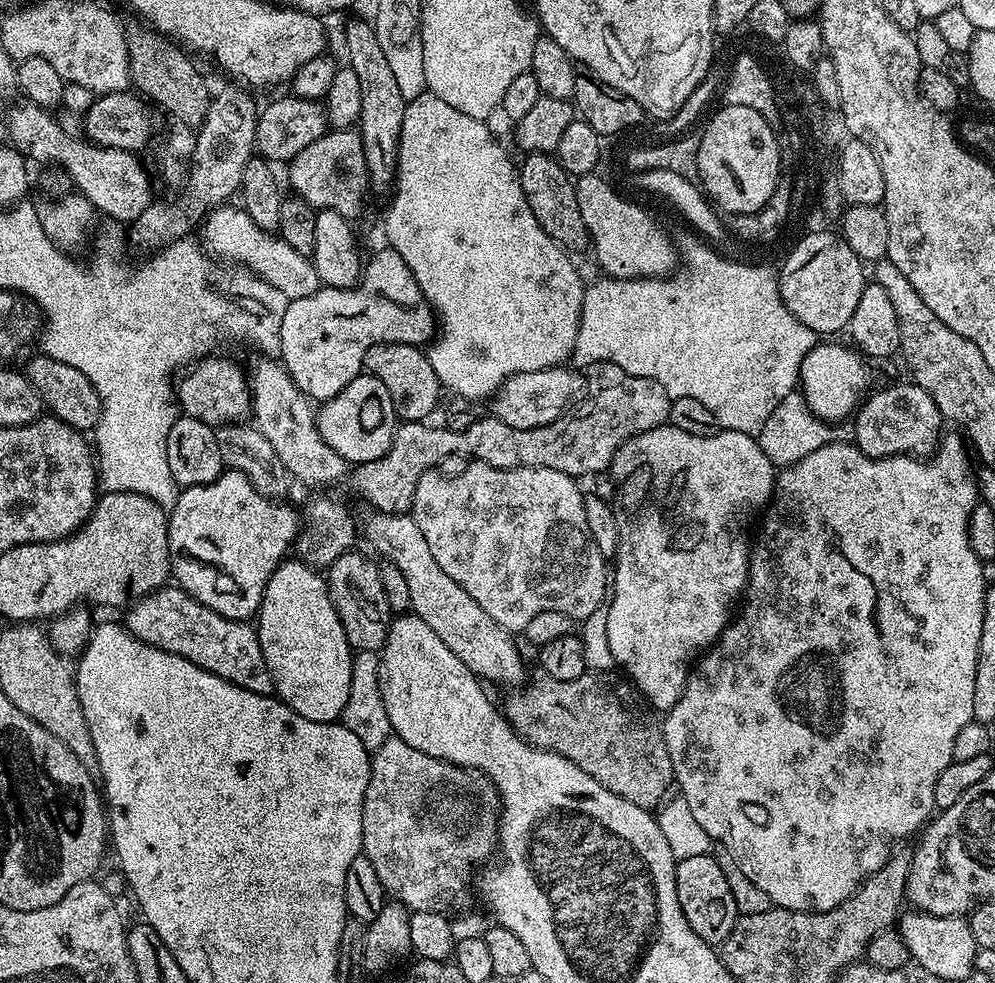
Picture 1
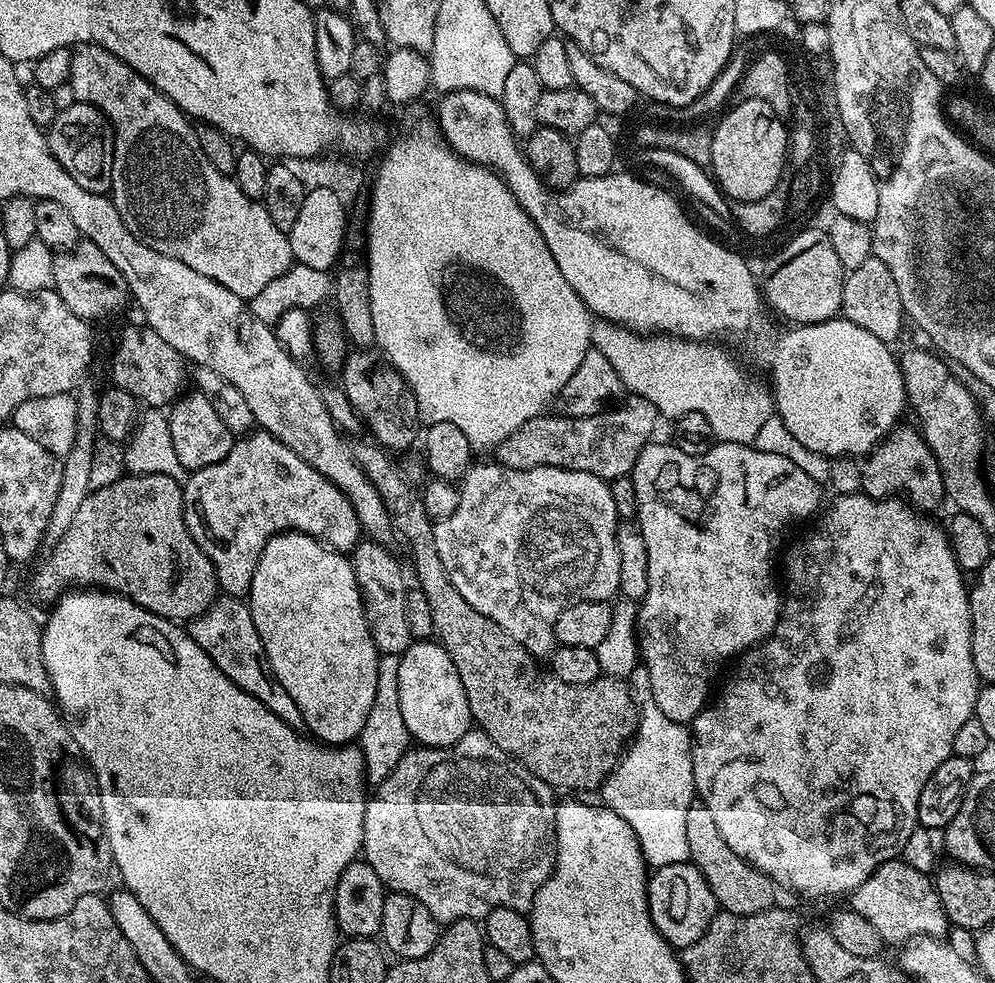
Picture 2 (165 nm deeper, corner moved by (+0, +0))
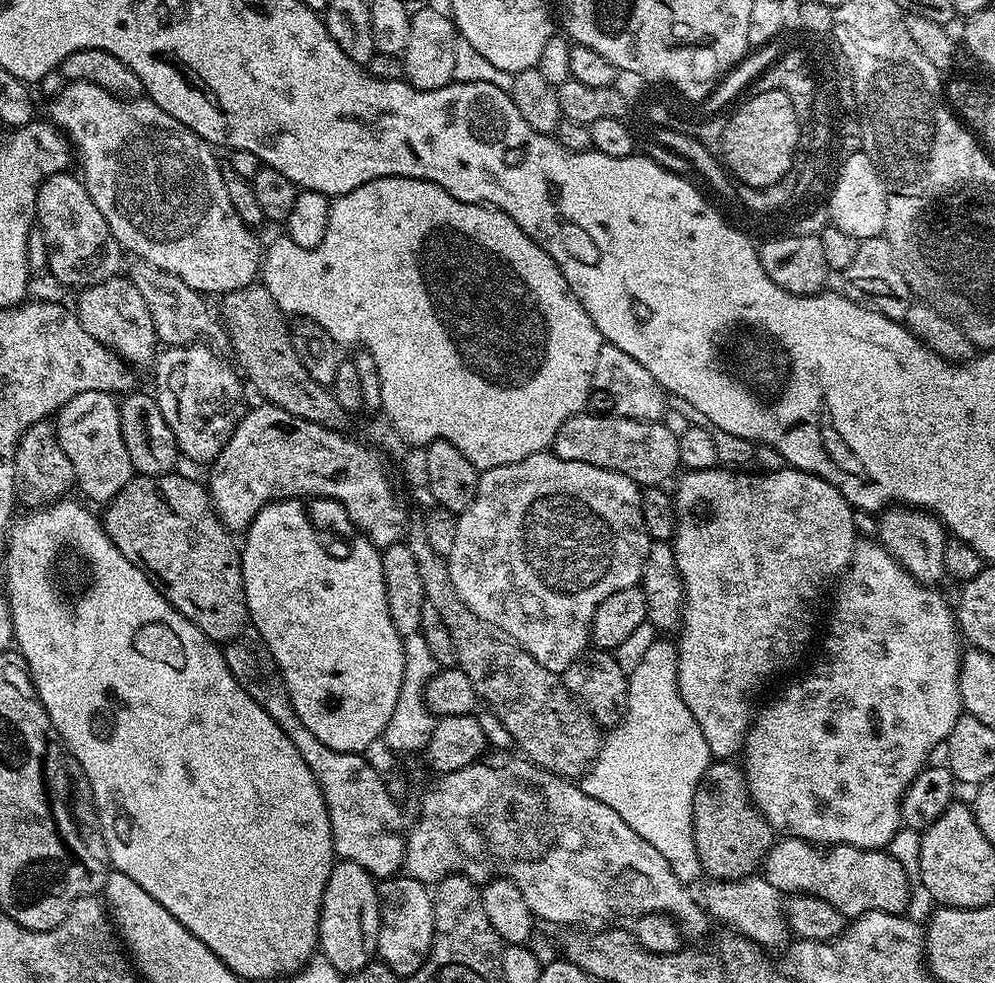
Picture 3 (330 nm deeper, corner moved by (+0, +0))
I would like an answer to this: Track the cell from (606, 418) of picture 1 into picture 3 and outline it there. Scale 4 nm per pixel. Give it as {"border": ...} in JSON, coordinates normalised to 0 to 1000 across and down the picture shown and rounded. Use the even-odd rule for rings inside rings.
{"border":[[[612,421],[612,423],[591,422],[574,423],[569,429],[565,429],[561,442],[555,447],[554,455],[554,459],[558,460],[561,466],[565,466],[569,470],[589,470],[593,474],[601,474],[614,480],[620,480],[647,496],[670,493],[670,488],[674,489],[680,483],[679,476],[684,475],[681,458],[683,445],[678,438],[675,440],[670,435],[670,430],[634,427],[618,421]]]}

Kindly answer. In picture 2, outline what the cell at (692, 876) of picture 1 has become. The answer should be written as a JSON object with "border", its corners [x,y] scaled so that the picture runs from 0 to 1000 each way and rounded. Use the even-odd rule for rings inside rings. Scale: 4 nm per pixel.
{"border":[[[677,877],[677,881],[665,881],[652,890],[651,926],[667,957],[676,965],[686,966],[706,954],[721,930],[722,921],[718,909],[714,909],[714,901],[710,901],[710,893],[694,877]]]}

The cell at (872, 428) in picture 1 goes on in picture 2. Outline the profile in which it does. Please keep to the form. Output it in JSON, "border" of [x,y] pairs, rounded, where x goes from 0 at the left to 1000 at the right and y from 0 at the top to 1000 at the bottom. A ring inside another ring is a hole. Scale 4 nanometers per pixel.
{"border":[[[902,433],[872,461],[864,476],[863,499],[876,509],[908,506],[918,517],[930,522],[940,522],[945,512],[950,512],[949,491],[943,470],[920,434]]]}

